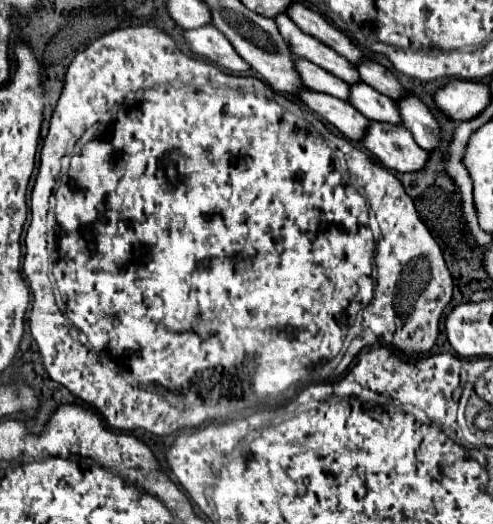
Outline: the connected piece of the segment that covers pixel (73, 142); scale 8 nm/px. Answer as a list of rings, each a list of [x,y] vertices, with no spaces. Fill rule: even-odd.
[[[135,26],[135,28],[121,28],[121,30],[113,30],[111,34],[105,34],[101,38],[97,38],[93,44],[89,44],[83,52],[79,52],[67,74],[65,74],[65,86],[63,86],[63,92],[61,92],[61,98],[57,102],[57,108],[51,116],[49,131],[47,138],[43,140],[43,148],[41,148],[41,164],[39,164],[39,171],[37,172],[37,178],[35,178],[35,184],[33,186],[33,192],[31,192],[31,224],[29,224],[29,230],[27,230],[27,236],[25,236],[25,246],[27,246],[27,254],[25,254],[25,262],[23,262],[23,274],[25,278],[29,280],[29,288],[33,292],[33,310],[31,310],[31,318],[29,318],[29,328],[31,328],[31,334],[39,346],[39,352],[41,352],[41,358],[43,358],[43,366],[47,370],[47,374],[51,376],[51,380],[63,384],[75,398],[81,398],[83,402],[91,404],[101,416],[103,420],[111,426],[111,428],[117,428],[117,430],[147,430],[151,434],[157,434],[157,436],[167,436],[167,434],[173,434],[173,432],[179,432],[179,430],[185,430],[185,428],[199,428],[201,424],[205,422],[215,422],[215,420],[229,420],[231,416],[235,414],[241,414],[245,410],[251,410],[251,408],[257,408],[257,406],[263,406],[263,404],[269,404],[273,400],[277,400],[277,396],[281,394],[289,394],[291,386],[301,386],[301,384],[309,384],[309,382],[315,382],[313,380],[313,372],[315,368],[317,370],[323,370],[323,368],[329,368],[329,378],[333,374],[333,366],[331,362],[339,356],[343,344],[345,344],[345,338],[347,338],[347,330],[349,330],[349,320],[353,320],[353,316],[359,314],[359,320],[361,320],[361,326],[359,326],[359,332],[357,336],[349,342],[343,358],[341,358],[341,364],[337,364],[337,372],[343,372],[351,362],[353,358],[365,348],[365,346],[371,346],[371,344],[381,344],[381,346],[391,346],[399,352],[403,352],[405,356],[411,356],[411,358],[417,358],[421,354],[427,354],[435,342],[437,342],[437,336],[439,336],[439,320],[441,320],[441,314],[445,310],[445,306],[451,302],[451,294],[453,294],[453,280],[451,280],[451,272],[447,270],[447,264],[445,264],[445,258],[443,258],[443,252],[439,248],[439,244],[435,242],[435,238],[431,236],[429,228],[421,222],[417,210],[415,210],[415,204],[411,200],[411,196],[405,192],[401,180],[397,176],[393,176],[387,168],[375,164],[365,152],[361,152],[359,148],[355,148],[349,140],[345,138],[339,138],[335,134],[329,134],[325,124],[319,122],[311,112],[307,110],[301,110],[295,102],[283,98],[281,94],[275,94],[269,86],[265,86],[259,78],[255,76],[243,76],[233,73],[225,72],[224,70],[219,70],[216,64],[213,64],[207,60],[197,58],[189,54],[183,54],[177,44],[171,40],[171,36],[167,36],[165,32],[161,32],[159,28],[155,26]],[[329,142],[333,142],[347,158],[346,162],[339,162],[337,160],[337,148],[331,148]],[[65,156],[69,156],[69,166],[67,170],[63,172],[63,160]],[[349,170],[357,176],[357,182],[359,186],[365,188],[365,194],[367,194],[367,200],[369,200],[369,206],[371,210],[377,214],[377,220],[379,220],[379,226],[381,226],[381,238],[377,242],[377,254],[375,254],[375,238],[367,226],[367,200],[359,194],[354,185],[353,177],[348,171]],[[219,180],[223,180],[223,196],[219,196]],[[317,212],[321,212],[323,216],[331,216],[333,220],[327,222],[327,226],[317,226],[313,228],[309,216],[315,216]],[[373,266],[377,266],[377,286],[373,282]],[[51,280],[55,280],[55,286],[58,290],[58,299],[61,302],[63,312],[61,308],[55,308],[55,296],[51,296]]]

